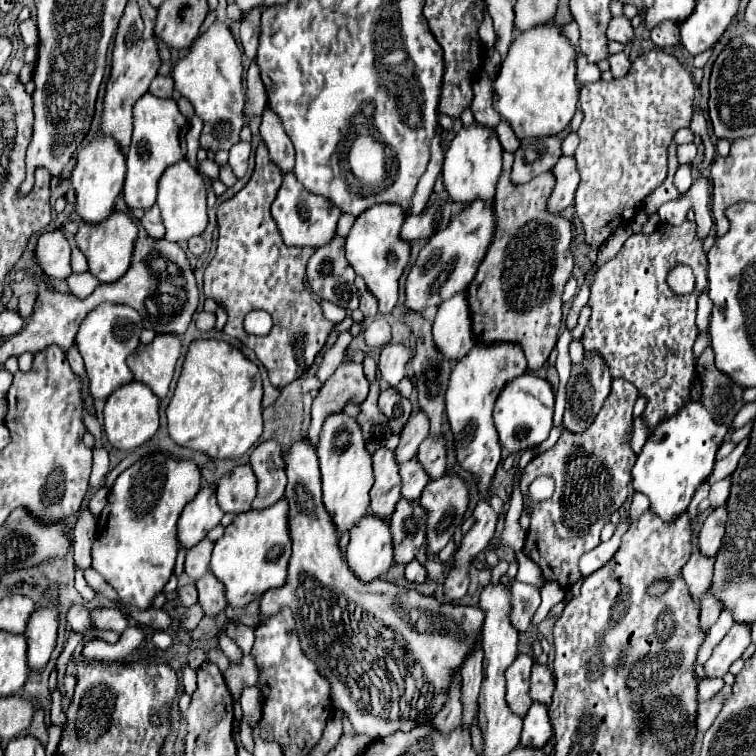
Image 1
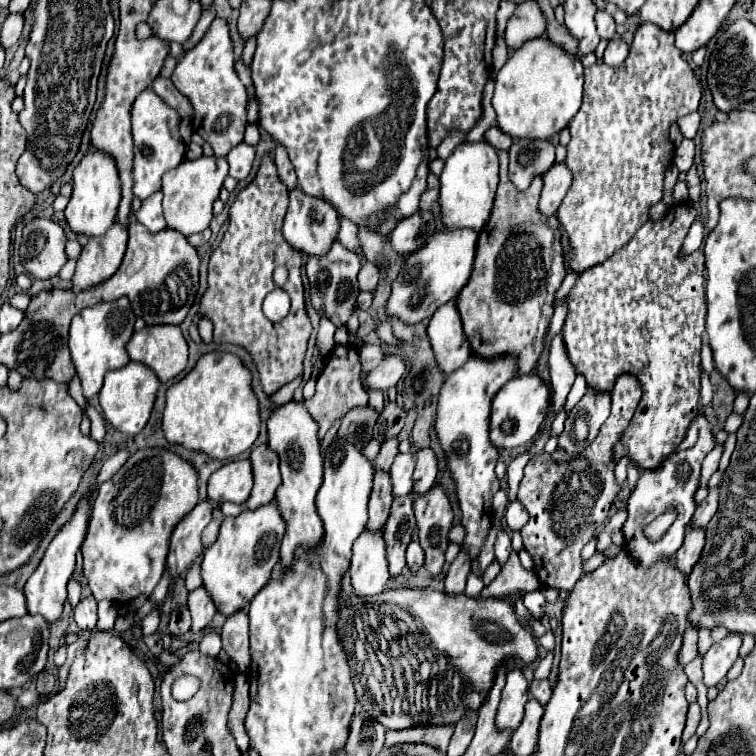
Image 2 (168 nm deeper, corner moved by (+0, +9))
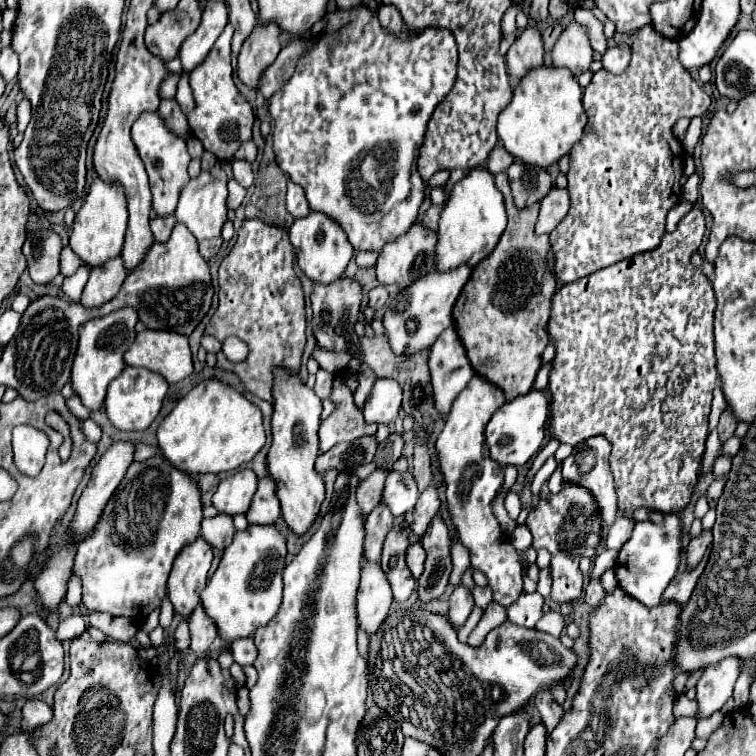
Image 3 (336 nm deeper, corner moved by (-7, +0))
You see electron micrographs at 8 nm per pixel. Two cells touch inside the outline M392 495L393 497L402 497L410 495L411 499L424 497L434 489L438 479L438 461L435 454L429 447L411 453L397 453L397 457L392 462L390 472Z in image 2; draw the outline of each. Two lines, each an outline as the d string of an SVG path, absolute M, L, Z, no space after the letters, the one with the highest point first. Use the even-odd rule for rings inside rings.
M429 447L414 452L414 457L416 464L412 477L411 499L430 493L438 479L438 461Z
M414 452L408 454L397 453L397 457L392 462L390 472L388 472L391 478L393 497L410 495L415 464Z

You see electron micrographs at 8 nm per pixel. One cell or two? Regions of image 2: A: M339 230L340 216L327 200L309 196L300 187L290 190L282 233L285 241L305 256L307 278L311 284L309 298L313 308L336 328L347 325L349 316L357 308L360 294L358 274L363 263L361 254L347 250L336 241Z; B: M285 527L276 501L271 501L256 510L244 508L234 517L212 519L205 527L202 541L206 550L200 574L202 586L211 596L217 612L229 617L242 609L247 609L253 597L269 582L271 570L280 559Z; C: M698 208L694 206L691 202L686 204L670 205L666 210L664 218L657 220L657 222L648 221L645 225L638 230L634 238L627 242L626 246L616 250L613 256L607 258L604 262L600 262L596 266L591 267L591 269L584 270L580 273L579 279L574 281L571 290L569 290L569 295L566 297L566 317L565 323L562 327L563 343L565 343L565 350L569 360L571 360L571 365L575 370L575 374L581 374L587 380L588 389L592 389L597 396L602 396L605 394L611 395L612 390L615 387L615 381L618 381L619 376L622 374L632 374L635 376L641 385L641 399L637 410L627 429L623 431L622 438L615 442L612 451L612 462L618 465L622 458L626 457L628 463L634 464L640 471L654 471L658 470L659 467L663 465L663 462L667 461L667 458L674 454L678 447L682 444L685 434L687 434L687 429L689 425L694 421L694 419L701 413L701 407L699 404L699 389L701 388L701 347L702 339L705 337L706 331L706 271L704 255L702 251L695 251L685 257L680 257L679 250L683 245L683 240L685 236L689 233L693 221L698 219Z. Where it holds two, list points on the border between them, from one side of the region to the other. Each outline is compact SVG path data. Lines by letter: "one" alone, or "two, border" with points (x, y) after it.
A: two, border (335, 240), (328, 251), (322, 256), (308, 256), (305, 258)
B: two, border (222, 519), (216, 540), (206, 549)
C: one

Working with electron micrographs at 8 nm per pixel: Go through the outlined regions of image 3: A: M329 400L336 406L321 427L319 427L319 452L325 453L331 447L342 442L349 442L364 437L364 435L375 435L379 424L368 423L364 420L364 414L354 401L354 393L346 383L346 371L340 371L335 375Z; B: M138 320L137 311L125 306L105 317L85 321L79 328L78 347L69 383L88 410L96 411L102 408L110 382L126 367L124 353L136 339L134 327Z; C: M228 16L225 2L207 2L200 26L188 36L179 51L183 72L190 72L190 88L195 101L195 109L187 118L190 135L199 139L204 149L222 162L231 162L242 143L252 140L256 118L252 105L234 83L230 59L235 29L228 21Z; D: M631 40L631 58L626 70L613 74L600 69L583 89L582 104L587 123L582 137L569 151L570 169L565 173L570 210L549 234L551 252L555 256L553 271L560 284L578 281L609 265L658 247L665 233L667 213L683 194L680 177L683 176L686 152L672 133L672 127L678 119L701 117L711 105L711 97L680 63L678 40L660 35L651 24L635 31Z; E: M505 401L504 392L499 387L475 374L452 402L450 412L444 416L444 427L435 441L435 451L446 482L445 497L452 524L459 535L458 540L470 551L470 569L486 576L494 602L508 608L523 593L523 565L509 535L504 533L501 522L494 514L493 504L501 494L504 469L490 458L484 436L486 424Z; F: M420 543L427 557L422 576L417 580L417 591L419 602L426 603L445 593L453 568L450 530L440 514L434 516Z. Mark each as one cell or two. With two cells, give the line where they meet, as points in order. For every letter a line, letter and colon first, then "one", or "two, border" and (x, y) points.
A: one
B: one
C: two, border (229, 22), (221, 30), (205, 57), (191, 72)
D: one
E: one
F: one

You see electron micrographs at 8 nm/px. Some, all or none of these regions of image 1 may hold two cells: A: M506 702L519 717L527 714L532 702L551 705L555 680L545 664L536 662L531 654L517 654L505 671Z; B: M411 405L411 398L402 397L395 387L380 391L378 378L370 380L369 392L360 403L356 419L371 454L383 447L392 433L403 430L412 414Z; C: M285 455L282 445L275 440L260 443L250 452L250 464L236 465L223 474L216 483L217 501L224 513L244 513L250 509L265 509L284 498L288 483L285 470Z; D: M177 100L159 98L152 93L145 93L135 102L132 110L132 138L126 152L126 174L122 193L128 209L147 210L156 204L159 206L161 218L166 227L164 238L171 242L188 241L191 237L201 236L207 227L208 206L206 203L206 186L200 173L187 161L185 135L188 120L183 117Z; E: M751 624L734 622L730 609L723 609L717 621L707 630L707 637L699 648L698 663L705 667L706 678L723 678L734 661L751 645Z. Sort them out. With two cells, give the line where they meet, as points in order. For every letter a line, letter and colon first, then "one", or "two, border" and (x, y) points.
A: two, border (534, 660), (529, 673), (528, 693), (532, 701)
B: two, border (380, 391), (377, 397), (378, 407), (387, 418), (387, 424), (392, 432)
C: two, border (250, 464), (250, 469), (257, 483), (255, 496), (251, 504), (252, 507)
D: two, border (184, 158), (171, 164), (158, 178), (155, 195), (156, 203)
E: two, border (734, 622), (712, 649), (704, 665)

